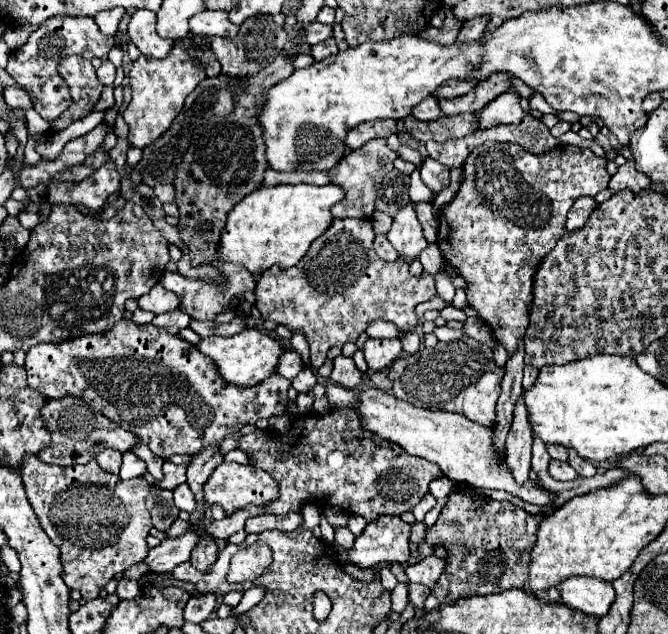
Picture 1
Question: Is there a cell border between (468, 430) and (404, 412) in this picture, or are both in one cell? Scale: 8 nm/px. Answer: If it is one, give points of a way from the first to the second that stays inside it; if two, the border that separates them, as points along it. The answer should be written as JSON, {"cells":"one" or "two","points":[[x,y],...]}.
{"cells":"one","points":[[443,437]]}

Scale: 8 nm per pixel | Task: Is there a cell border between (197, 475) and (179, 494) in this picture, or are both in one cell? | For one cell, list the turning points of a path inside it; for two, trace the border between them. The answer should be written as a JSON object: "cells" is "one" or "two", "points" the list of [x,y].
{"cells":"two","points":[[186,482],[190,486],[190,489],[192,490],[192,493],[194,494],[197,503],[197,511],[194,511],[191,514]]}

